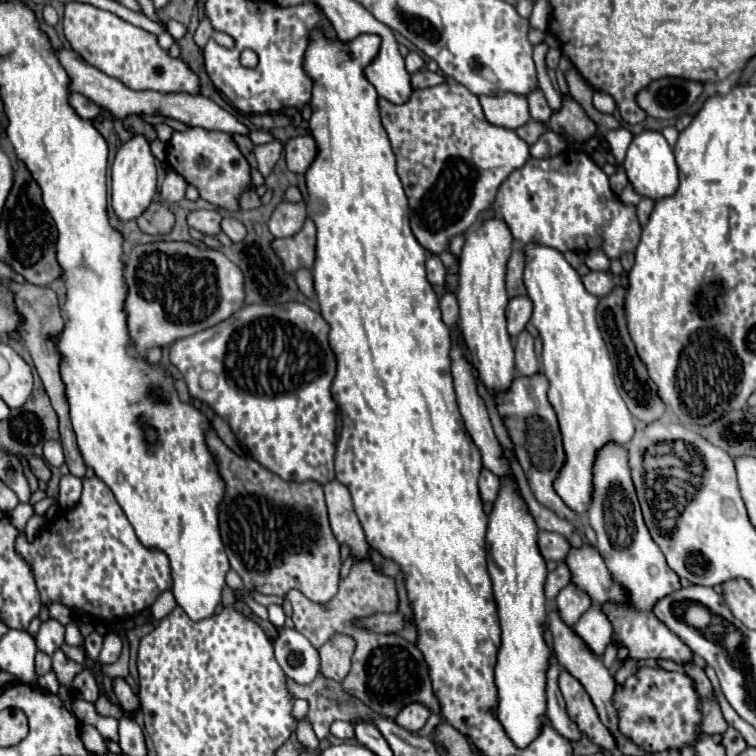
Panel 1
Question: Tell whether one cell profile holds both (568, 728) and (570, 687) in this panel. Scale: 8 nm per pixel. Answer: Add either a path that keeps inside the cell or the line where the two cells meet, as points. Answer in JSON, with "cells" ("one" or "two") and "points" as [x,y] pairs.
{"cells":"two","points":[[562,669],[558,679],[559,688],[561,694],[563,695],[567,712],[569,713],[571,720],[573,720],[573,722],[577,724],[582,734]]}

